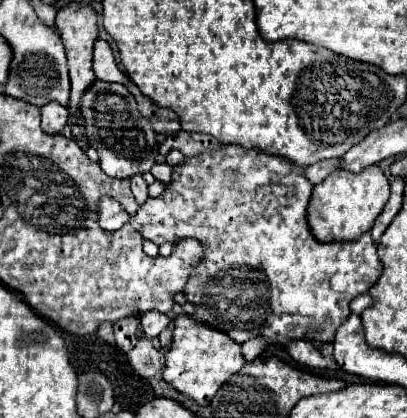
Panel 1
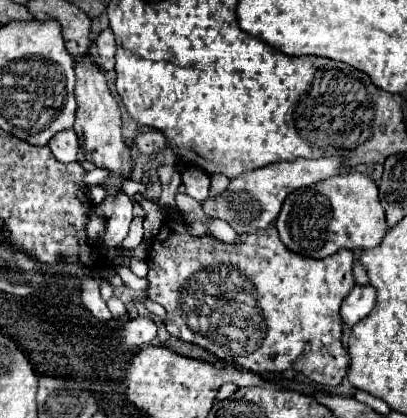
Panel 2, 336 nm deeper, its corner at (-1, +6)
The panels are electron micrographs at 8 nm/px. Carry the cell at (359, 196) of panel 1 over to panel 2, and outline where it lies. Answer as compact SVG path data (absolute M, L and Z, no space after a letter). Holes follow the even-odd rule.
M341 171L311 187L293 191L283 201L275 225L279 225L279 237L289 251L313 259L329 257L339 249L371 249L383 241L389 229L375 181L357 171Z

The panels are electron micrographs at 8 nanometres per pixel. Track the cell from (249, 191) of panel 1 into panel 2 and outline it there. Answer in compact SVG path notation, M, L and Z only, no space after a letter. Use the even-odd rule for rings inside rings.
M169 215L167 217L161 231L153 237L153 241L149 245L149 255L147 255L149 273L145 277L147 283L149 283L147 297L151 301L163 305L165 311L167 311L167 317L163 319L167 333L181 339L181 341L185 341L185 343L193 343L193 345L209 351L211 355L215 355L223 363L229 363L229 365L233 365L237 369L245 369L245 371L253 371L253 373L267 373L267 371L269 373L279 373L279 371L285 371L285 369L293 369L293 371L303 373L305 377L309 377L315 383L337 387L343 381L343 377L347 375L347 367L349 367L349 353L343 349L343 341L341 341L343 321L341 321L341 315L339 315L339 307L341 307L341 301L349 295L349 291L355 285L353 271L351 271L355 255L345 253L345 249L341 249L341 253L337 253L337 257L327 257L325 261L313 261L313 259L301 257L297 253L289 253L289 249L285 249L285 245L281 245L281 239L277 237L275 225L269 225L269 229L265 229L261 233L253 233L249 237L241 237L241 239L243 239L241 245L229 245L229 243L223 243L223 241L219 241L215 237L207 237L207 235L191 237L187 233L187 229L185 229L185 223L183 223L181 215Z

